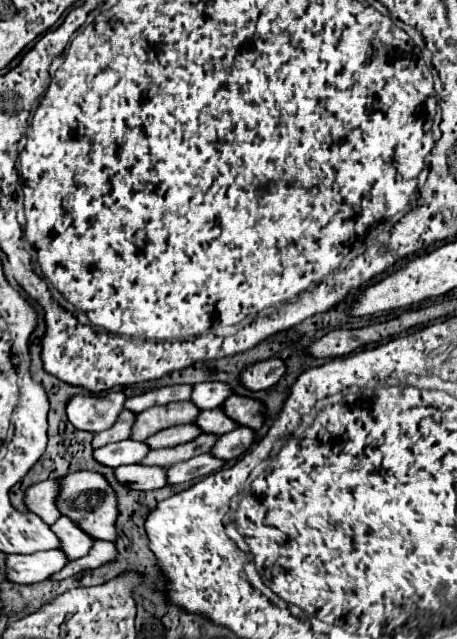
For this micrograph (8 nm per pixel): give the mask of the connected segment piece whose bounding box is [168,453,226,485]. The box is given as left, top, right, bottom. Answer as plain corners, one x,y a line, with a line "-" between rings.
204,453
198,457
192,457
188,461
176,463
172,467
168,467
168,483
176,485
176,483
186,483
186,481
194,481
200,477
206,477
210,473
216,473
218,469
222,469
226,465
226,461

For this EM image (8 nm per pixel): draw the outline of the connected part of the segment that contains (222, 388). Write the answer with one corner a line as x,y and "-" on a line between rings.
222,381
198,383
192,391
192,403
196,403
200,409
214,409
220,407
222,401
226,401
226,397
230,397
232,393
232,387

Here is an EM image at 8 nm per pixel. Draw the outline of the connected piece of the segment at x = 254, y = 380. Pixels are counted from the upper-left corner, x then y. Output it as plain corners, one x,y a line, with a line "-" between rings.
274,357
274,359
266,359
266,361
260,361
252,367
248,367
242,373
242,381
248,389
260,391
260,389
268,389
268,387
276,385
284,373
286,373
286,363
278,357

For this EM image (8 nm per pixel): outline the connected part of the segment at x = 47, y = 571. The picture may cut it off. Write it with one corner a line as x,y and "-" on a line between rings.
62,549
38,551
32,555
8,555
6,577
14,583
38,583
50,579
68,563

